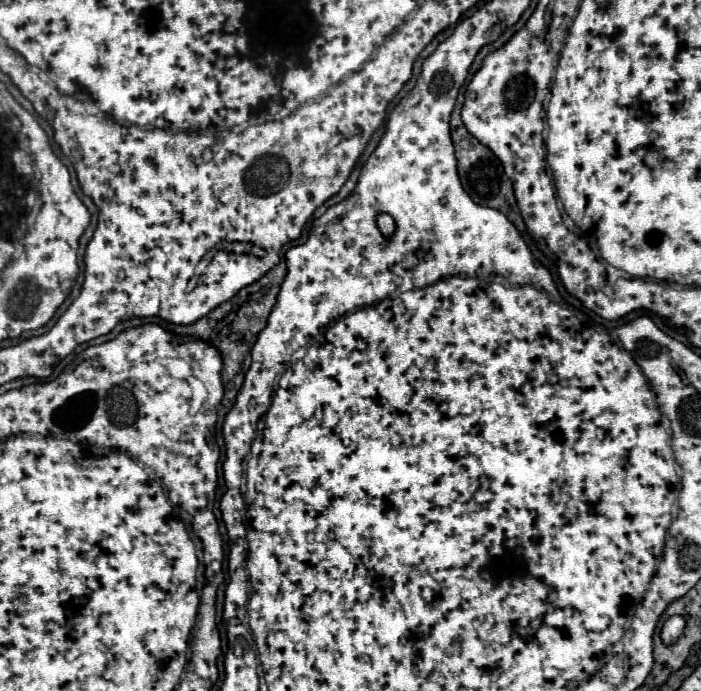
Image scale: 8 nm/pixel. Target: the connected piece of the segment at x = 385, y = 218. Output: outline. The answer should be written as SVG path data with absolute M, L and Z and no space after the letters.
M385 213L379 215L377 225L379 225L379 229L381 229L381 233L383 233L385 239L389 239L389 237L395 233L395 221L393 221L389 215L385 215Z

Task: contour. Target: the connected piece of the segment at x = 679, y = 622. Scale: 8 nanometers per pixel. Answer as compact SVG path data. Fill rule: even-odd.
M681 615L669 617L669 619L663 623L663 629L661 629L661 639L663 639L663 643L667 643L667 645L675 643L675 641L681 637L683 627L685 627L685 619L683 619Z

